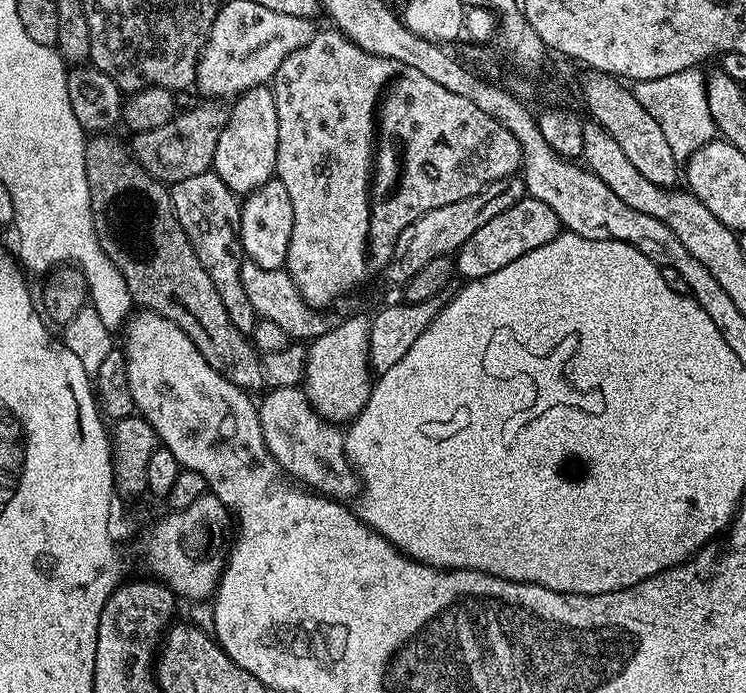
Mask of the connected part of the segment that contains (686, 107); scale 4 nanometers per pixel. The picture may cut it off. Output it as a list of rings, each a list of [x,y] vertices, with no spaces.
[[[700,68],[678,70],[678,74],[666,74],[666,78],[646,78],[631,85],[634,98],[642,102],[642,110],[658,122],[662,134],[678,162],[687,162],[702,146],[717,139],[716,123],[710,114],[710,102],[706,98],[708,81]]]

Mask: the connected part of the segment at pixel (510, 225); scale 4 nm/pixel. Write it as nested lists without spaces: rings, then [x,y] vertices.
[[[525,198],[514,202],[510,210],[502,210],[481,226],[476,233],[470,234],[466,242],[455,253],[454,268],[457,273],[464,275],[465,281],[486,278],[486,274],[494,274],[494,270],[502,270],[502,266],[510,266],[514,258],[522,258],[522,254],[530,254],[530,250],[538,250],[538,246],[546,246],[555,236],[560,235],[562,225],[560,220],[546,206],[546,202],[538,202],[531,198]]]

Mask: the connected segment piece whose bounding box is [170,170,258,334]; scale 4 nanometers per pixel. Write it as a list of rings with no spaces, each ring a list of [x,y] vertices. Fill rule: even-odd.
[[[211,170],[194,174],[194,178],[182,178],[182,182],[171,185],[170,191],[174,214],[182,230],[186,230],[186,238],[190,238],[194,254],[198,254],[198,262],[202,262],[206,274],[210,274],[210,282],[214,282],[214,290],[218,290],[218,298],[222,298],[230,322],[240,332],[250,334],[258,317],[254,306],[250,306],[250,298],[246,298],[246,290],[242,290],[240,277],[240,268],[246,259],[240,244],[241,201]]]

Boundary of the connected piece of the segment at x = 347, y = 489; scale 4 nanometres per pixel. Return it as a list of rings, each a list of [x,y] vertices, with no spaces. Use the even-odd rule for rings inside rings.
[[[303,387],[273,388],[265,391],[264,394],[264,401],[261,399],[258,404],[260,425],[263,428],[266,446],[270,450],[270,454],[274,454],[278,466],[283,468],[289,477],[295,478],[301,485],[307,486],[317,493],[331,496],[333,500],[341,502],[355,501],[362,491],[362,485],[360,477],[357,476],[356,470],[346,454],[345,433],[331,420],[320,419]]]

